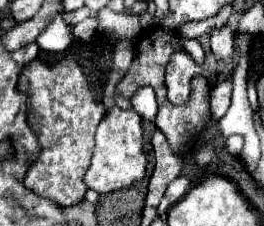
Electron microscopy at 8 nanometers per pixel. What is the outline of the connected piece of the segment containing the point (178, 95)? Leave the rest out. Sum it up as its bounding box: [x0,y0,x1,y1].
[165,53,205,105]

